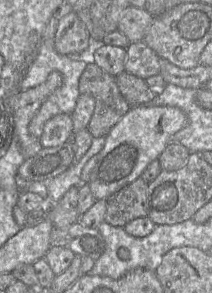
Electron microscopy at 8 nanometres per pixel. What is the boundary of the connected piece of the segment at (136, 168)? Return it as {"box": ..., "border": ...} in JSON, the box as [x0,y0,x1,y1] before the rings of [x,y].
{"box":[88,106,187,200],"border":[[[132,106],[105,136],[102,150],[96,155],[97,163],[88,181],[96,200],[106,200],[125,185],[139,178],[145,168],[170,142],[170,137],[187,123],[185,113],[173,106]]]}

